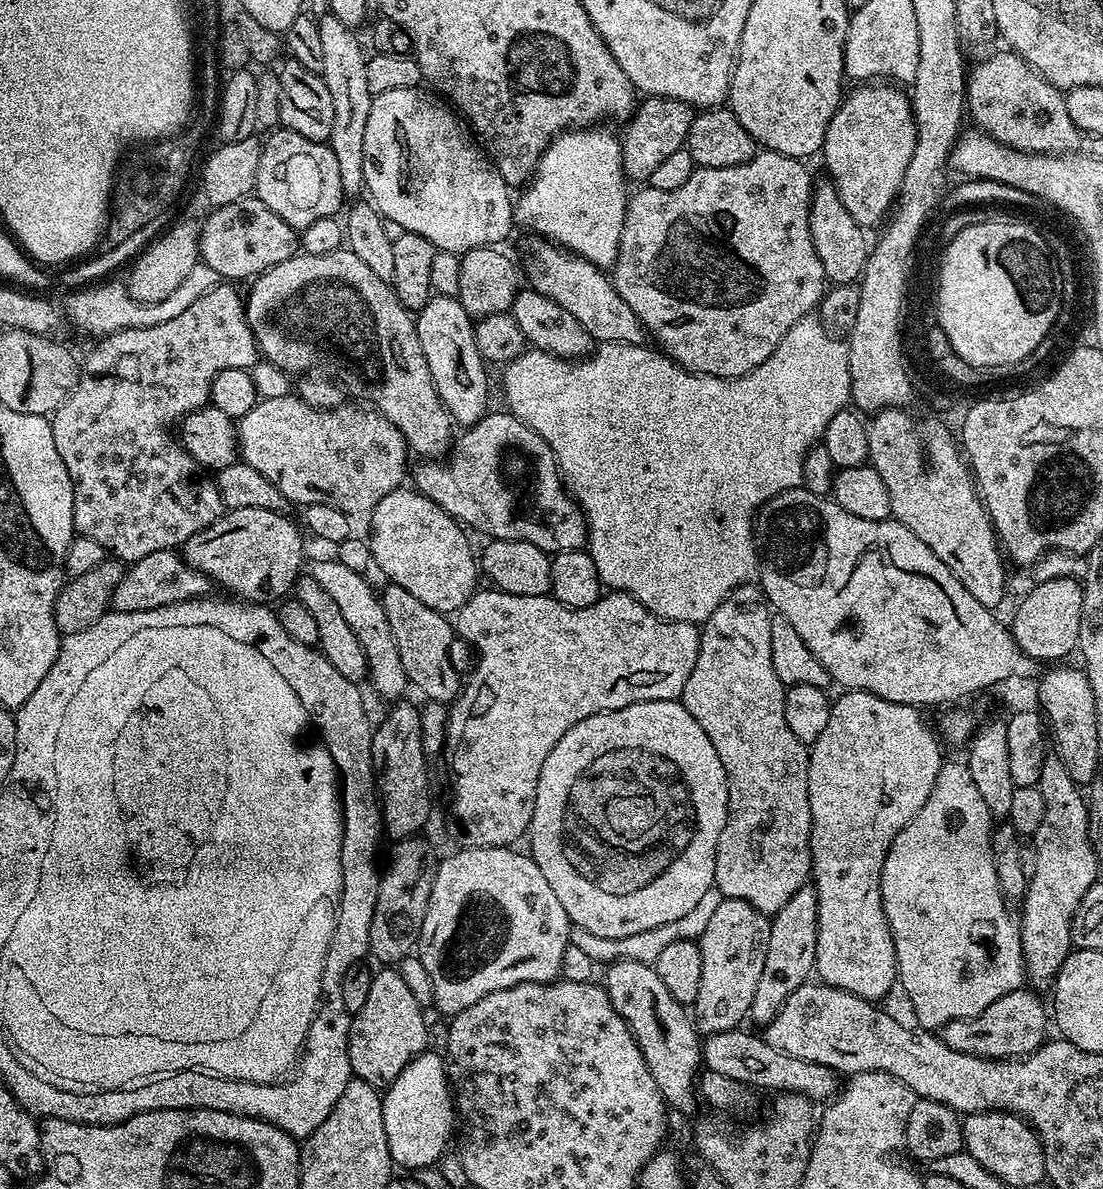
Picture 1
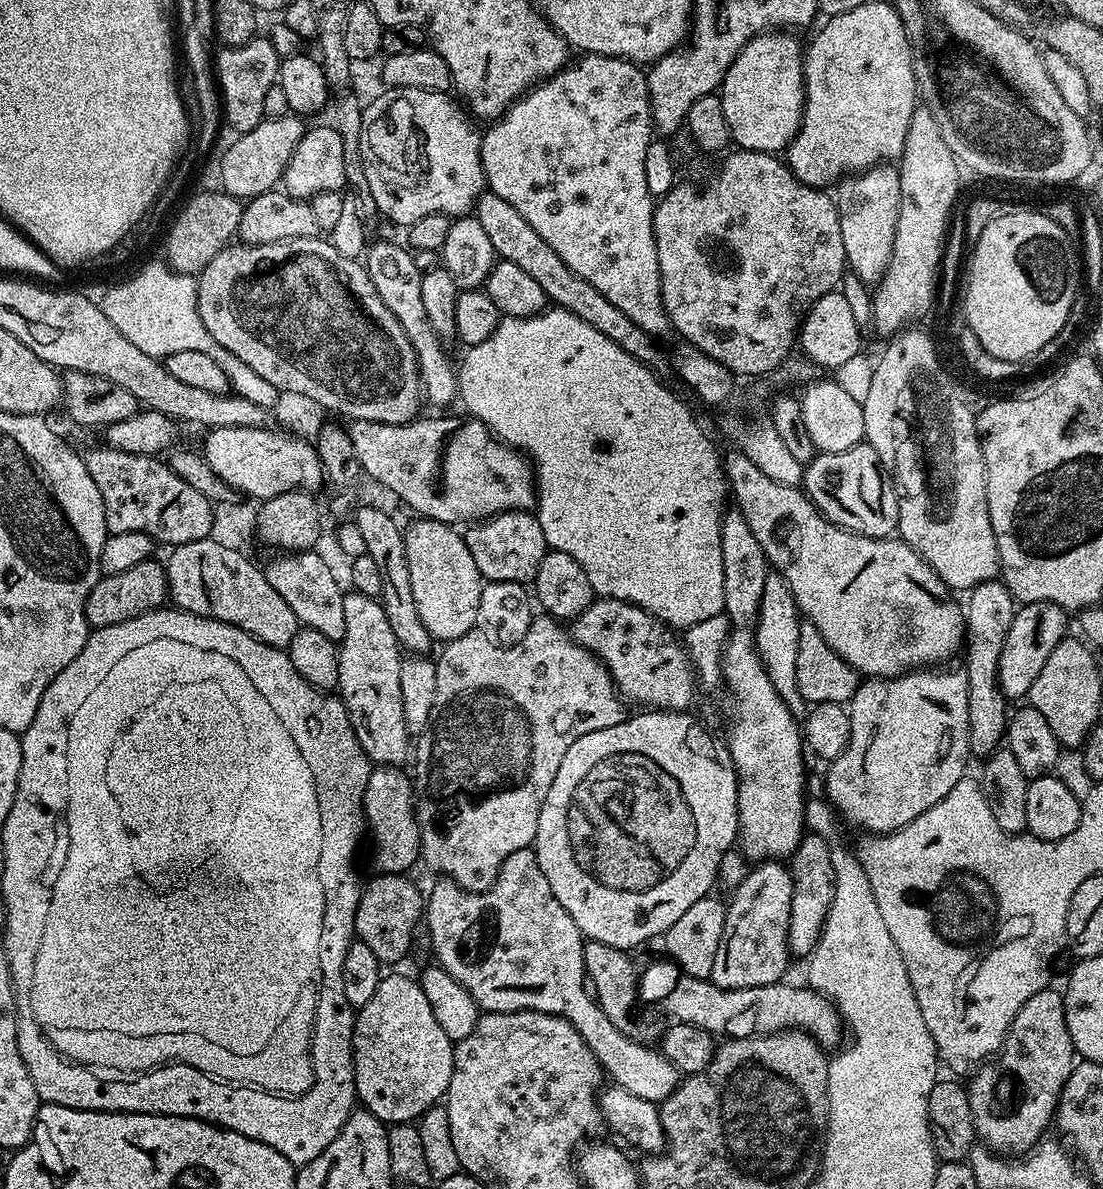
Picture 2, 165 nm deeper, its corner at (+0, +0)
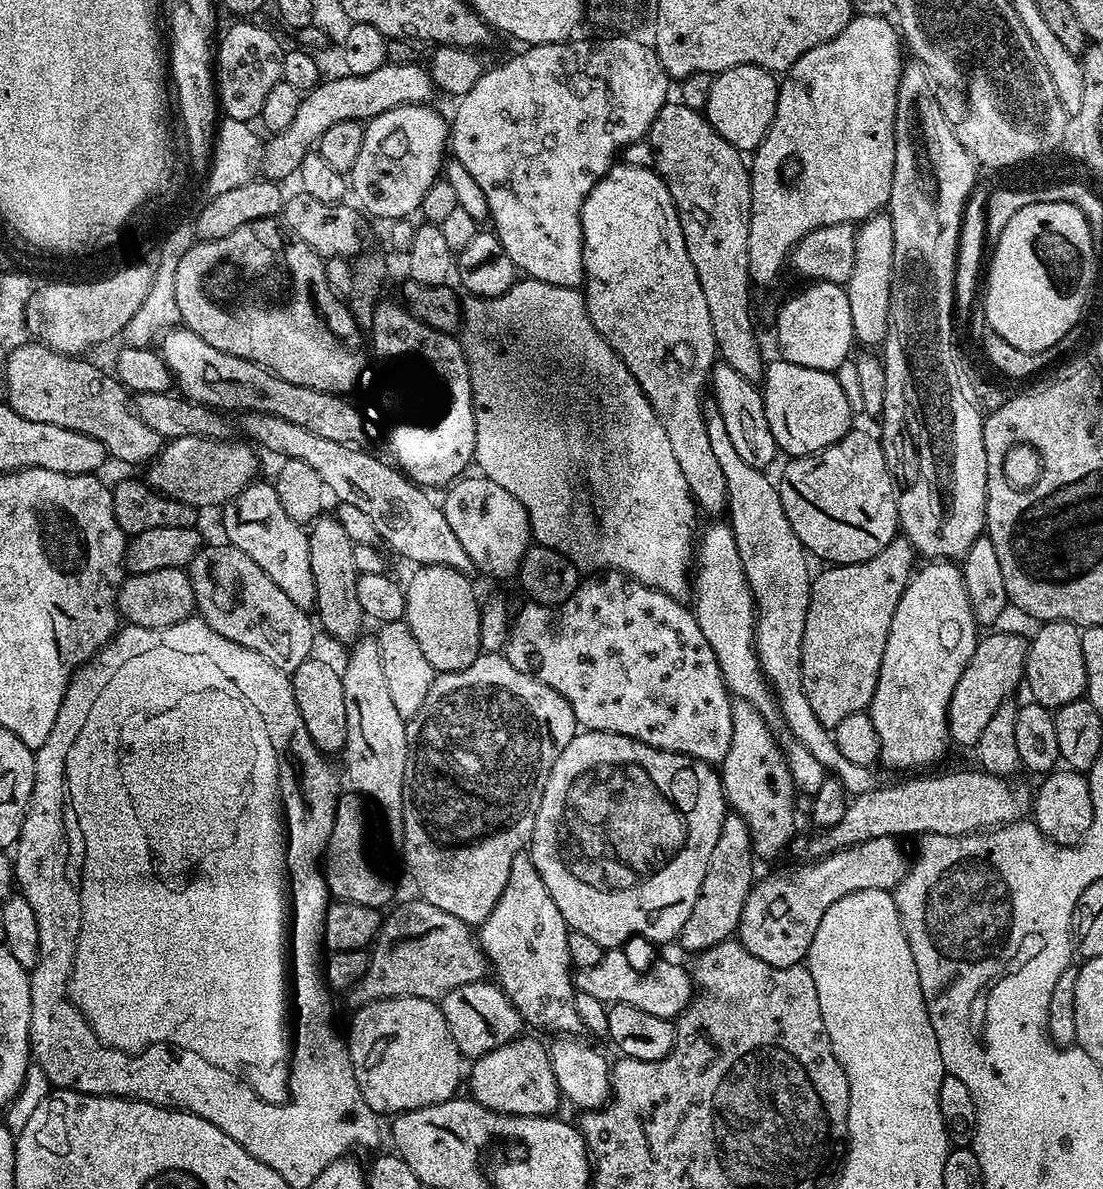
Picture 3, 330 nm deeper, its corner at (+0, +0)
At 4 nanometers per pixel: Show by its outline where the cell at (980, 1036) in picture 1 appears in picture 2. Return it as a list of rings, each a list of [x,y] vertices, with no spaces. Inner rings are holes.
[[[1044,988],[1021,1006],[998,1058],[981,1063],[967,1077],[977,1141],[997,1156],[1026,1156],[1045,1139],[1044,1131],[1053,1127],[1060,1095],[1077,1059],[1070,1030],[1066,1030],[1064,997],[1054,988]]]

